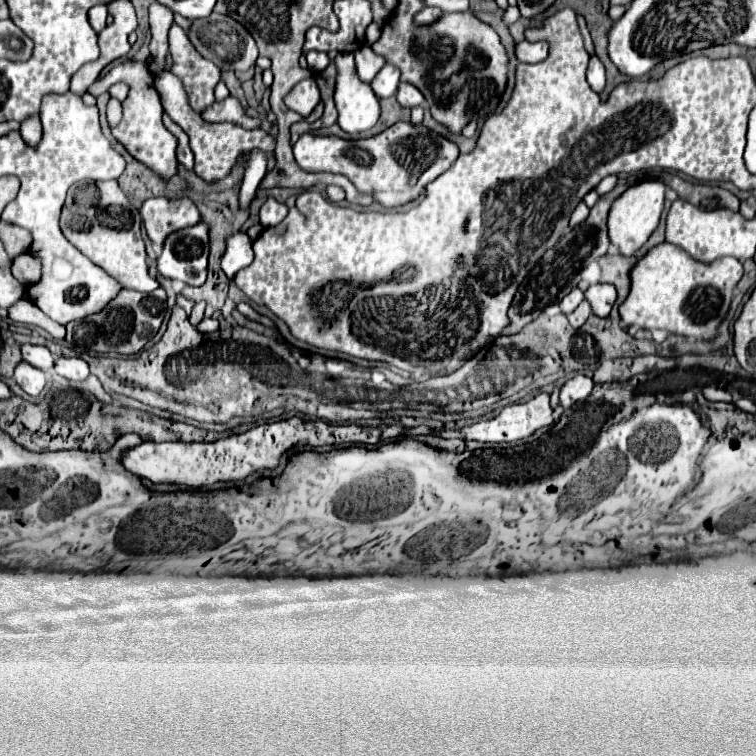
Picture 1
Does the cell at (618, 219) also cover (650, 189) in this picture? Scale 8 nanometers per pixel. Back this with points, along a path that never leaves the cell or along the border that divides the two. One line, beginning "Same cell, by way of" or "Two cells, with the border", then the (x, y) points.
Same cell, by way of (636, 209)

